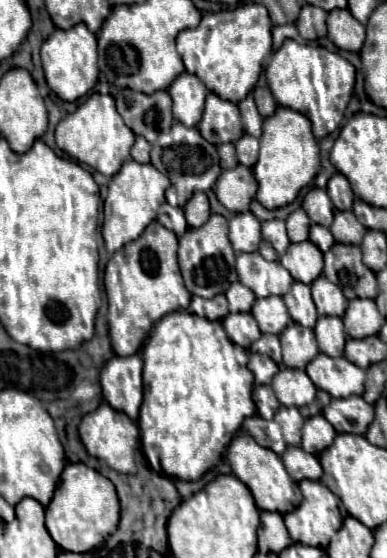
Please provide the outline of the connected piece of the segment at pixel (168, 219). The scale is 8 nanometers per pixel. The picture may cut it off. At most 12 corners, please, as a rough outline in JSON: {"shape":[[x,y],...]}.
{"shape":[[167,202],[159,208],[157,222],[183,236],[187,222],[181,208]]}

